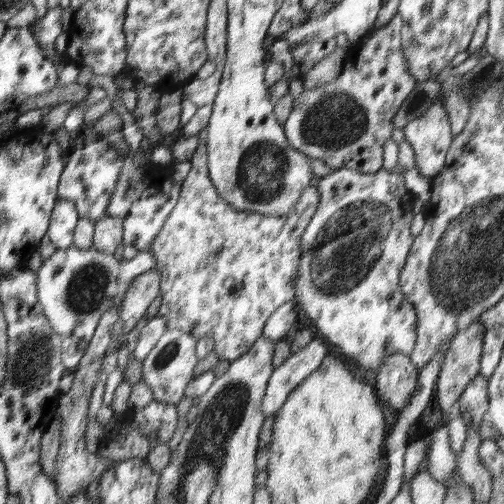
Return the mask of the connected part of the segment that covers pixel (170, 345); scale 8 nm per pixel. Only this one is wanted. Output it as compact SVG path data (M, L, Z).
M180 329L166 330L156 346L142 362L142 381L153 392L153 399L164 404L177 405L184 398L184 389L194 378L194 368L199 362L196 355L197 338Z

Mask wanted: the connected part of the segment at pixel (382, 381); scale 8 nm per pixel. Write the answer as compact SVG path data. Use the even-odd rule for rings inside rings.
M395 352L386 357L376 371L378 400L400 413L414 396L419 369L403 352Z

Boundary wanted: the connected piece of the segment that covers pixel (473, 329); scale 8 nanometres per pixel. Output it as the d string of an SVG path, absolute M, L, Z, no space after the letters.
M478 321L452 338L436 381L436 396L442 411L450 413L468 383L479 374L485 326Z

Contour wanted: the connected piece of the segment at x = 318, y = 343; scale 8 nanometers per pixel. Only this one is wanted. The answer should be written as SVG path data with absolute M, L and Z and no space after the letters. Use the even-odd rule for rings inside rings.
M314 336L302 350L291 354L282 366L272 371L261 404L266 418L276 414L301 381L322 365L329 349L326 342Z

